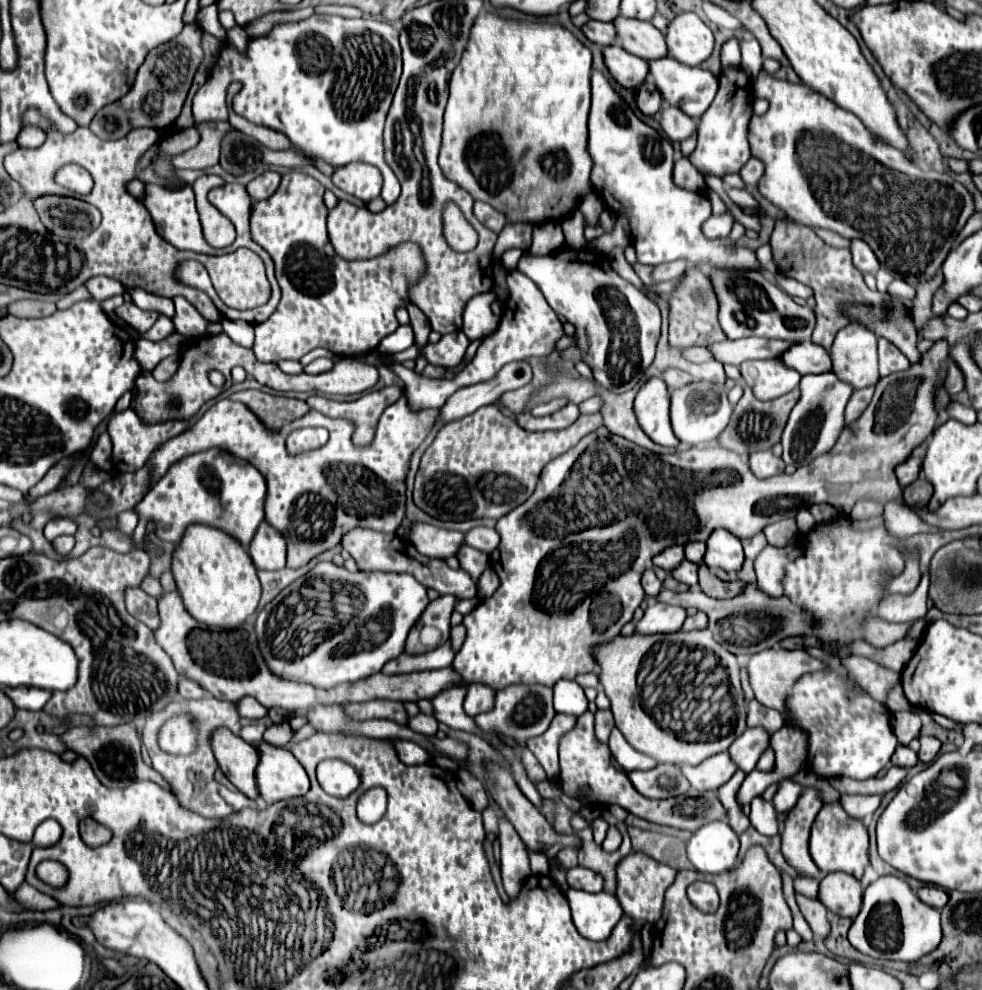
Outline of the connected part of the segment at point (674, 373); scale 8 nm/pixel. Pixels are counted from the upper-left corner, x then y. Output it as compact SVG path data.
M671 368L671 370L667 370L663 374L663 380L665 380L665 384L667 384L669 390L677 390L677 388L683 388L683 386L691 384L693 382L693 376L687 374L687 372L681 372L681 370Z

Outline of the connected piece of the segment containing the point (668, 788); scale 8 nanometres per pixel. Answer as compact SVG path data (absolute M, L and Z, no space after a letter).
M657 764L647 772L629 772L629 780L641 796L649 800L667 800L689 790L689 782L673 764Z

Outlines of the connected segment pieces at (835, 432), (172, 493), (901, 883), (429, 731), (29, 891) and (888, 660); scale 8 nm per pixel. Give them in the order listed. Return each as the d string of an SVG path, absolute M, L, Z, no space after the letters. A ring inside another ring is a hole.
M833 372L825 374L809 374L803 376L800 383L799 402L793 406L789 414L789 422L783 430L781 444L783 444L783 460L785 464L807 466L817 456L829 452L837 442L841 428L843 428L843 412L853 394L851 384L839 380Z
M205 450L181 462L175 462L171 470L151 488L145 498L137 504L135 512L139 514L139 524L132 535L134 548L141 548L147 532L147 520L155 520L155 534L161 540L179 544L185 530L193 524L205 524L227 532L231 538L241 542L243 548L249 548L259 524L265 520L265 478L249 462L223 452L223 450Z
M881 876L863 894L861 912L849 928L849 942L871 958L915 962L939 946L941 914L937 908L921 902L903 878Z
M419 713L413 718L409 718L407 726L415 732L421 732L421 734L427 734L427 736L433 736L439 728L439 722L433 718L433 716L427 716L427 714Z
M25 882L17 892L13 892L13 896L15 896L21 904L25 904L27 908L31 908L31 910L53 910L53 908L59 908L59 906L61 906L53 896L35 890L35 888L29 886L27 882Z
M903 638L899 642L895 642L895 646L889 646L887 650L879 650L873 648L867 642L853 642L851 644L851 652L859 654L859 656L867 656L875 662L879 662L885 668L891 668L895 672L901 672L903 666L907 666L907 662L911 660L911 656L917 650L917 642L911 638Z

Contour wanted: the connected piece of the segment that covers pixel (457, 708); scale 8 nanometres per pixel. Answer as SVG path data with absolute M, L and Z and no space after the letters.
M467 686L463 690L447 690L447 694L439 694L439 698L433 698L433 716L447 724L449 728L469 732L471 726L475 726L473 718L463 714L463 698L465 698Z

